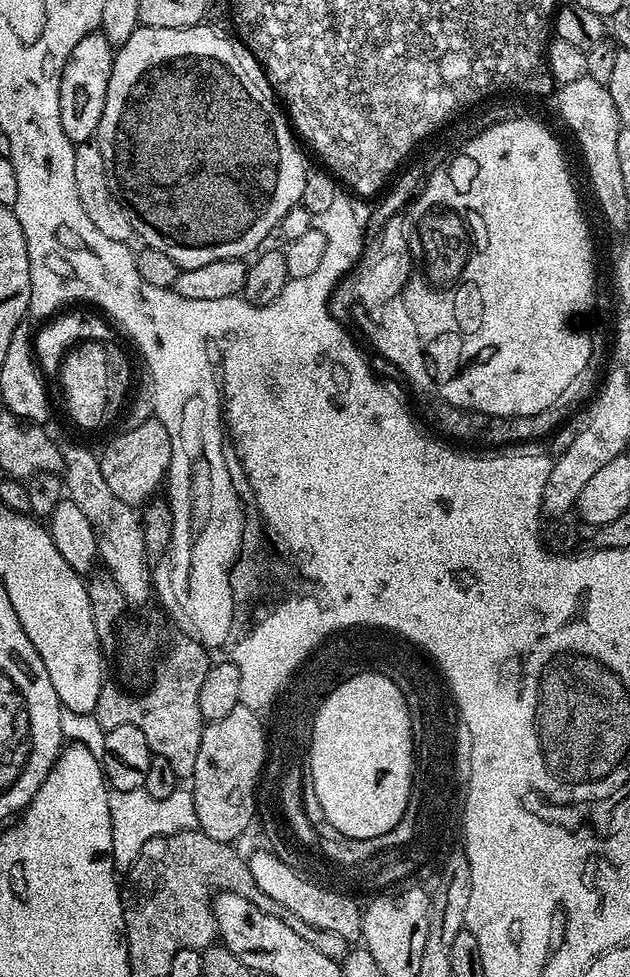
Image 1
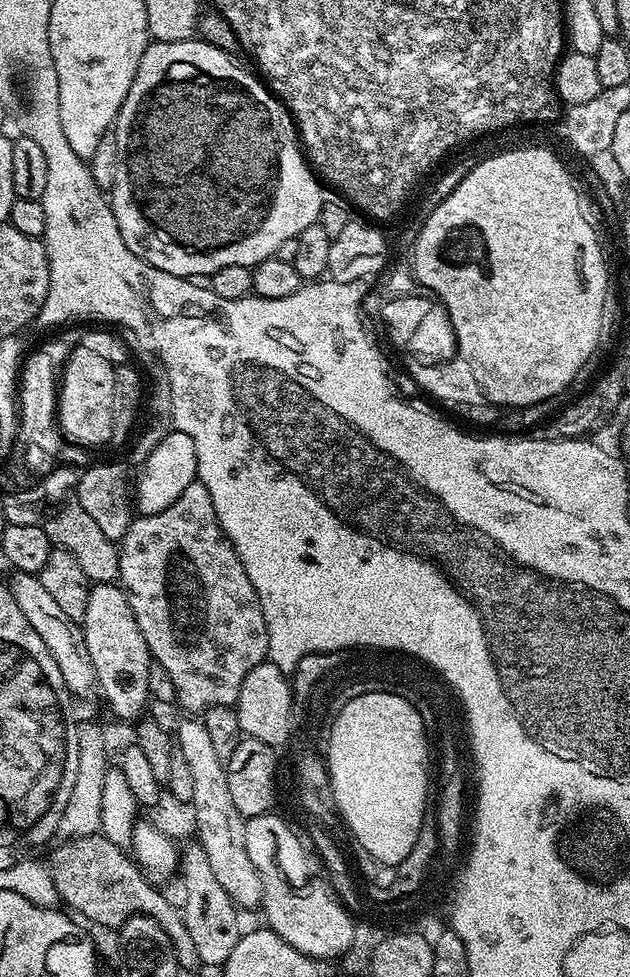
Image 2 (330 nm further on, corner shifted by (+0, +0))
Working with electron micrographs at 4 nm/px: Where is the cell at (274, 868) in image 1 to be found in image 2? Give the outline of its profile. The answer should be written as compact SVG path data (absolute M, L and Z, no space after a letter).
M280 814L247 817L246 854L250 854L250 862L254 862L258 878L262 878L262 913L268 919L267 927L294 946L294 950L316 960L331 961L332 956L342 955L358 940L358 924L356 928L349 910L327 887L319 888L304 877L311 874L312 868L308 865L308 852L295 831Z

